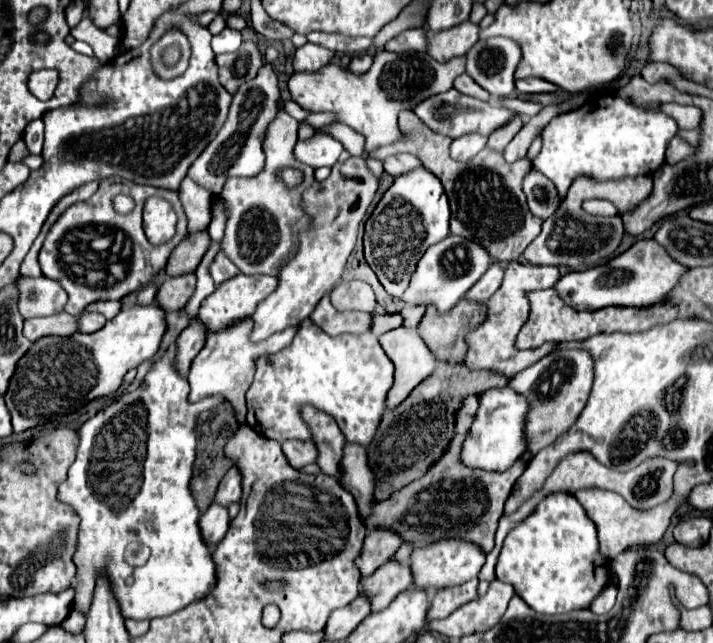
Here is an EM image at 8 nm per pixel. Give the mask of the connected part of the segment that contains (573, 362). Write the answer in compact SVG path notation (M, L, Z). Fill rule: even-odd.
M563 350L553 356L545 356L533 366L525 368L523 372L515 374L511 378L511 384L507 384L511 390L519 392L531 404L531 412L527 412L527 448L521 456L523 462L531 460L539 450L553 444L561 434L565 434L585 408L585 402L591 392L593 382L593 362L589 352L585 350Z

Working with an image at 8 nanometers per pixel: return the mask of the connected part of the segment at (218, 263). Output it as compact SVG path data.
M219 252L215 262L211 264L211 276L213 276L215 284L221 284L221 282L225 282L237 274L239 274L239 268L223 252Z

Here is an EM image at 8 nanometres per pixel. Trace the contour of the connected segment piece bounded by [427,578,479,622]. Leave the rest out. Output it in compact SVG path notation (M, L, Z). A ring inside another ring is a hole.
M471 580L463 586L457 588L445 588L445 590L437 590L433 594L431 600L431 608L427 612L427 622L431 620L441 620L445 616L449 616L451 612L455 612L455 608L461 608L463 604L471 602L477 598L477 584L479 580Z

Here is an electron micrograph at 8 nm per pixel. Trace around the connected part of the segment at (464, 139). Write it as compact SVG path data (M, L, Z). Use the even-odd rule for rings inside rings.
M461 136L457 140L451 142L451 158L459 160L459 162L467 162L471 160L475 154L479 154L487 144L487 138L485 136Z

